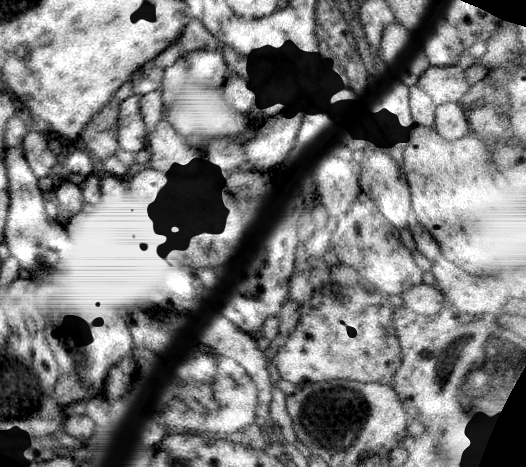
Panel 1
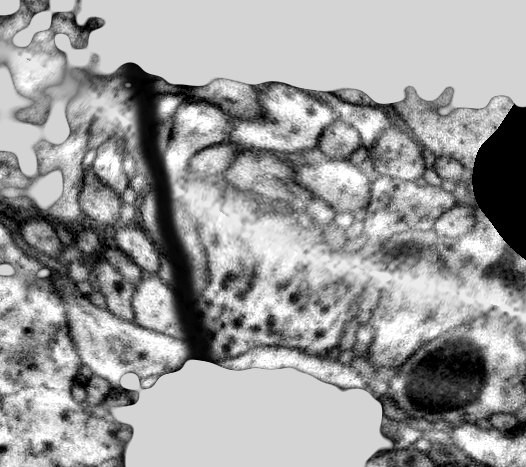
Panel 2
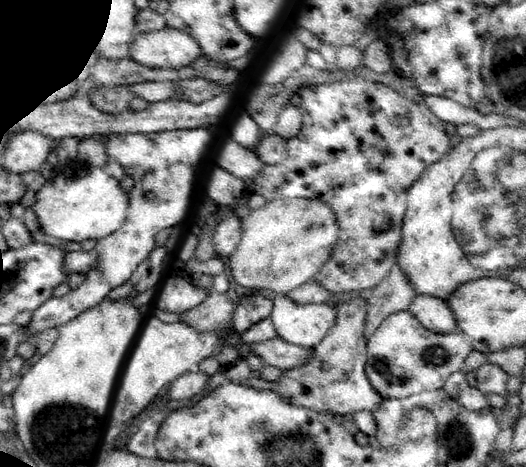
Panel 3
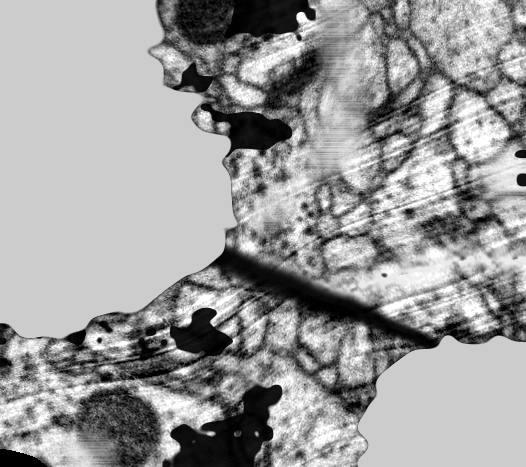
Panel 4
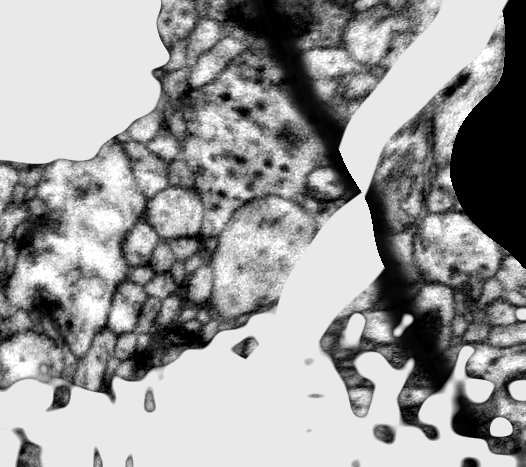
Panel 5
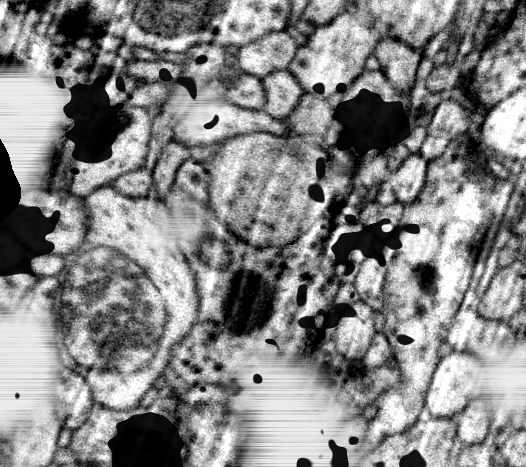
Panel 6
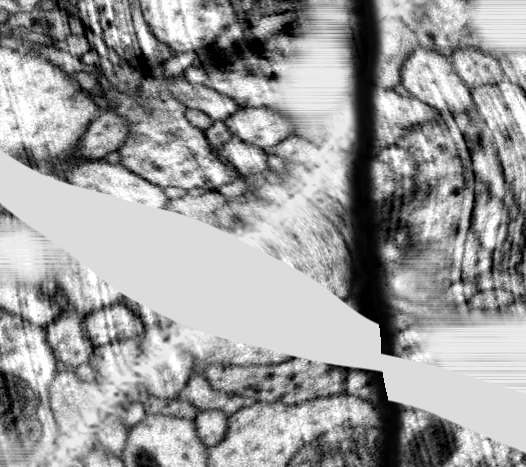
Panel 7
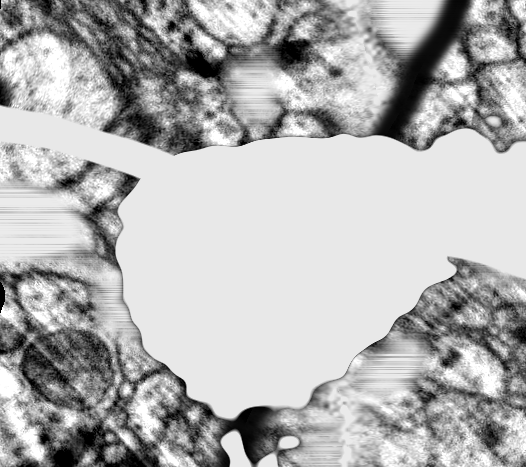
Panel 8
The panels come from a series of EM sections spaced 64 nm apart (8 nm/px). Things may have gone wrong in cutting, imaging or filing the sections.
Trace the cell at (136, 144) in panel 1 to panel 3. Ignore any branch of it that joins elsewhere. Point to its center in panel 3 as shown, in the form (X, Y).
(175, 293)

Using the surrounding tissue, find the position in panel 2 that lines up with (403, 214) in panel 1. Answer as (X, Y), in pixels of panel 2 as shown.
(420, 158)

